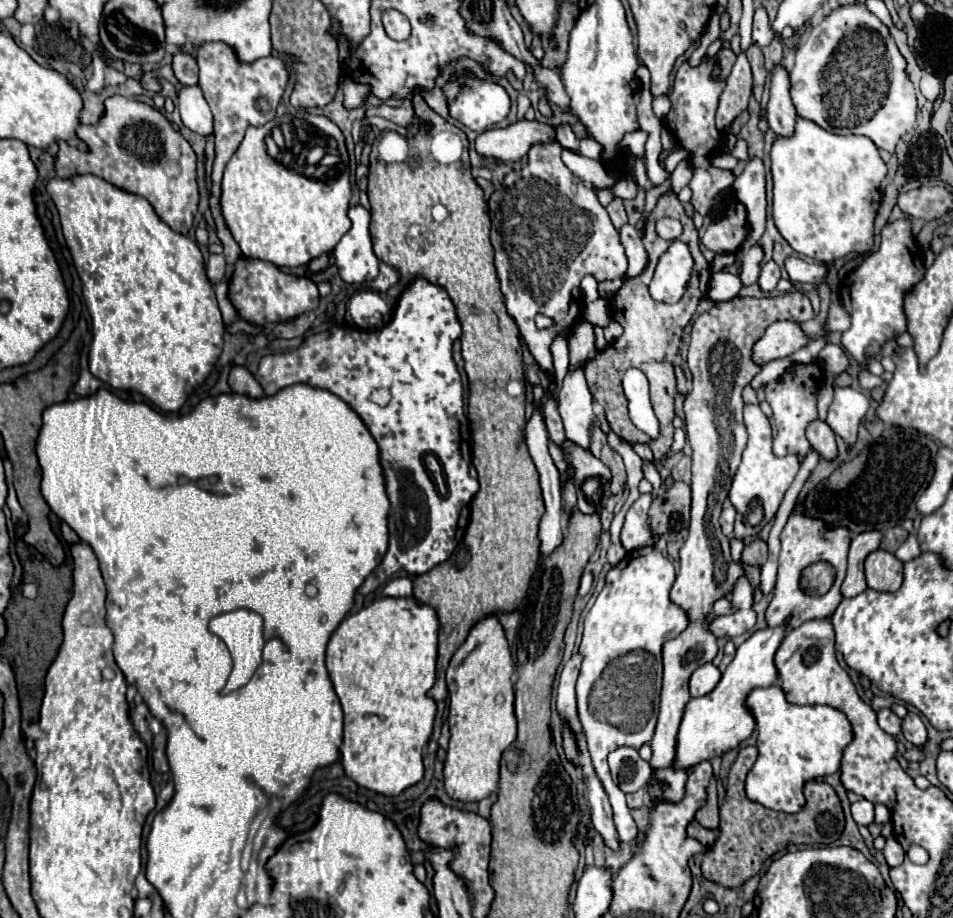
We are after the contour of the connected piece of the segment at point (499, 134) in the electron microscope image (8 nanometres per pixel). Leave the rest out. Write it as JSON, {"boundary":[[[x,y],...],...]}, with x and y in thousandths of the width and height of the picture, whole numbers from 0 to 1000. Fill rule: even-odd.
{"boundary":[[[546,131],[533,139],[510,142],[499,150],[499,166],[506,172],[520,172],[529,176],[541,176],[550,172],[558,157],[577,155],[581,139],[562,131]]]}

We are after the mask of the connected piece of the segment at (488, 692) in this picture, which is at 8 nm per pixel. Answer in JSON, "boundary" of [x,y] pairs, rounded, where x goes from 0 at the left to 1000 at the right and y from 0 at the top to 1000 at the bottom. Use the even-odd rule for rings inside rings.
{"boundary":[[[520,671],[504,675],[472,719],[468,732],[472,752],[472,813],[466,832],[466,854],[476,871],[504,874],[523,858],[525,824],[541,806],[537,732],[535,704]],[[523,756],[529,758],[527,767],[520,767]]]}

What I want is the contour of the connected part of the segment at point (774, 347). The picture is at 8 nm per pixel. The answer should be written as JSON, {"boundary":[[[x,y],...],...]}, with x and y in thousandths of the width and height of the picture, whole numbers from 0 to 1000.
{"boundary":[[[812,351],[791,377],[791,394],[806,397],[808,392],[823,390],[837,379],[846,377],[848,368],[835,351]]]}

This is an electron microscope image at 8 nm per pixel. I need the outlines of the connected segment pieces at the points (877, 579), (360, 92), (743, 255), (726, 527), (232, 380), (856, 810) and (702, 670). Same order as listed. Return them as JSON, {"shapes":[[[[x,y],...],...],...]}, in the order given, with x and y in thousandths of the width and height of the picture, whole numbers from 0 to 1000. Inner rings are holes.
{"shapes":[[[[919,599],[909,608],[909,634],[911,641],[915,643],[925,643],[925,645],[940,645],[942,638],[942,627],[944,636],[949,632],[946,627],[949,614],[942,612],[942,608],[934,601]]],[[[361,83],[361,118],[371,120],[371,118],[382,115],[386,105],[388,105],[386,94],[382,94],[378,89],[369,89],[369,85]]],[[[797,266],[787,268],[785,272],[774,272],[772,275],[772,288],[776,288],[776,305],[781,312],[793,309],[795,298],[797,298],[797,288],[802,283],[802,272]]],[[[768,551],[758,556],[758,560],[756,560],[756,573],[758,573],[760,582],[768,582],[768,577],[770,577],[770,562],[772,562],[772,556]]],[[[246,399],[241,403],[239,418],[241,418],[246,429],[254,429],[260,434],[275,434],[277,431],[275,420],[269,416],[269,412],[256,399]]],[[[911,871],[896,874],[894,876],[894,891],[898,893],[898,898],[913,900],[915,898],[915,874],[911,874]]],[[[739,723],[735,725],[726,739],[724,739],[724,756],[728,760],[732,758],[741,758],[743,754],[747,754],[751,749],[751,745],[756,743],[756,730],[749,723]]]]}

